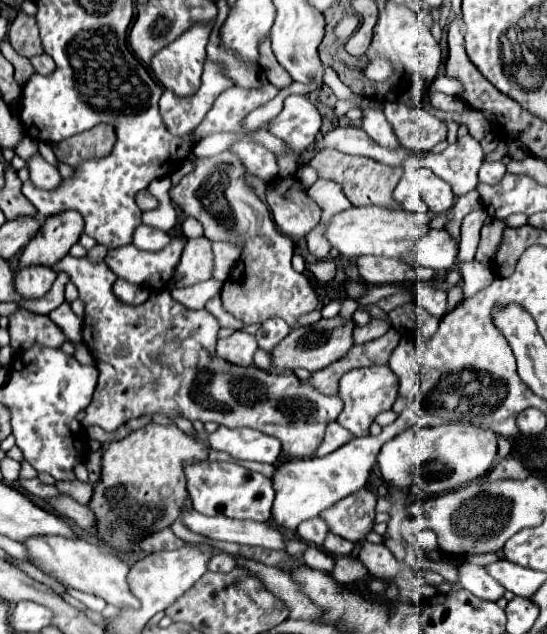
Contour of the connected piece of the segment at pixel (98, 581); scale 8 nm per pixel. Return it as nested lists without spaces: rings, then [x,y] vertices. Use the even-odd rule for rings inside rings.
[[[32,536],[22,544],[26,548],[30,564],[34,564],[46,576],[52,576],[58,582],[76,588],[80,592],[102,596],[108,604],[114,604],[118,608],[122,606],[136,608],[136,598],[132,596],[132,592],[128,592],[128,582],[126,582],[130,568],[122,562],[118,554],[110,552],[106,546],[98,542],[86,542],[80,538],[72,540],[64,536]]]

